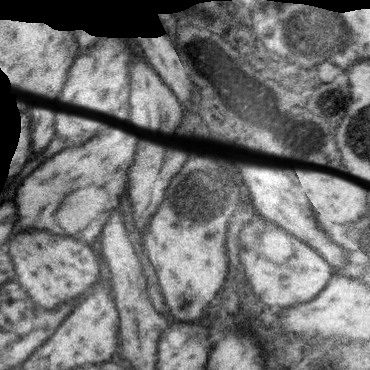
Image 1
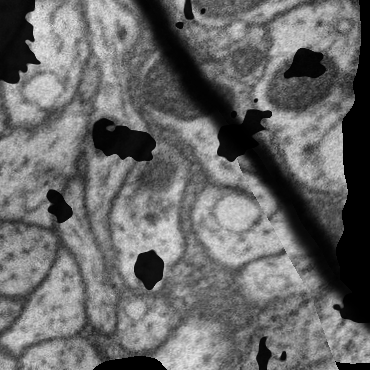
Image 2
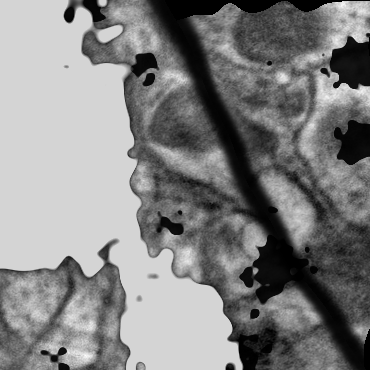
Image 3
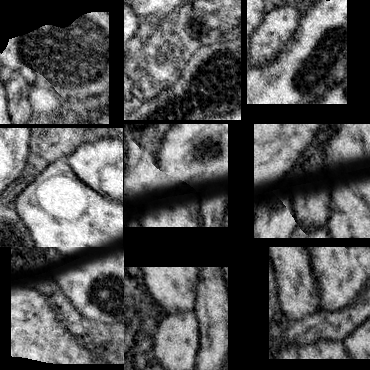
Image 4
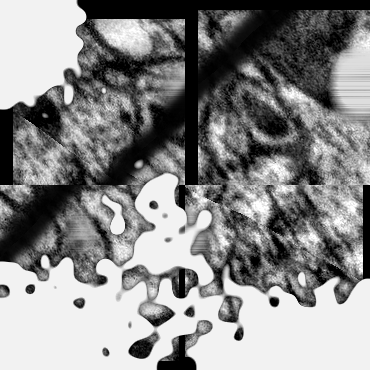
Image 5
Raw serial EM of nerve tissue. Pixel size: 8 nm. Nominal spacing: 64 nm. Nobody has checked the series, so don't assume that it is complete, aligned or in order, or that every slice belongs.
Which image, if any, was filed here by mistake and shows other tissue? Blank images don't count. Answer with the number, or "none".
5

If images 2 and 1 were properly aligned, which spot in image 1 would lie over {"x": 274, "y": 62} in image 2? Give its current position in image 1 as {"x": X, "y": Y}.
{"x": 356, "y": 107}

